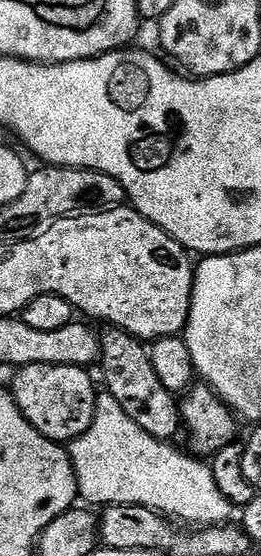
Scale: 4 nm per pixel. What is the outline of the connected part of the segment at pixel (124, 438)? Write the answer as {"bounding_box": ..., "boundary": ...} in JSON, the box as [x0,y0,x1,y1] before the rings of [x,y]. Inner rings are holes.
{"bounding_box":[67,391,233,529],"boundary":[[[103,391],[98,394],[91,428],[80,438],[74,439],[67,450],[77,481],[77,494],[86,504],[101,503],[100,505],[105,507],[146,507],[178,524],[192,525],[197,529],[222,526],[230,520],[228,518],[233,513],[232,504],[220,492],[219,485],[215,484],[215,477],[208,462],[187,453],[185,455],[173,448],[172,444],[151,437],[124,413],[122,405],[109,392]]]}

